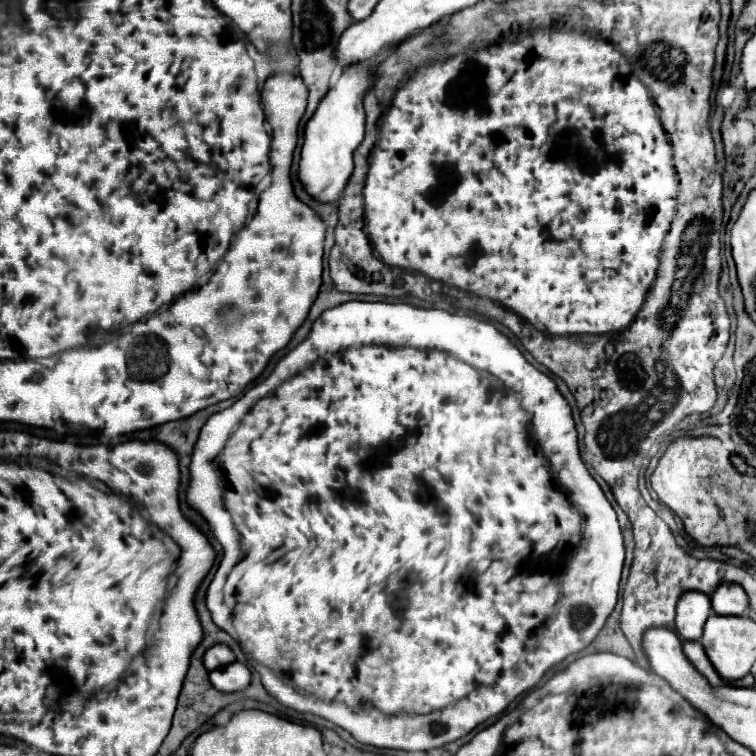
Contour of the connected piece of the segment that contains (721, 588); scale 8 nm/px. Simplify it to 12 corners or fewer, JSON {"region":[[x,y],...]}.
{"region":[[720,583],[710,599],[718,615],[744,615],[748,595],[738,583]]}

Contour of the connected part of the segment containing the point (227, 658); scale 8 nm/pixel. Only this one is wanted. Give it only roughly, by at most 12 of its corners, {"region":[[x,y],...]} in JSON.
{"region":[[228,645],[210,647],[204,653],[208,671],[236,661]]}

